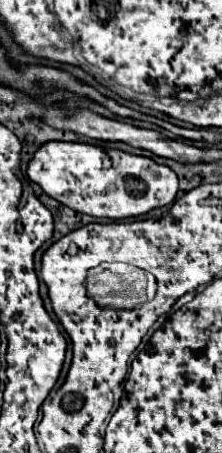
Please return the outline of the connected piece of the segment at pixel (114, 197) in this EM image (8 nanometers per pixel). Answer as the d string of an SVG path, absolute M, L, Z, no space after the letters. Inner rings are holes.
M42 143L28 161L28 177L62 205L84 215L108 219L144 215L172 203L178 193L178 177L168 165L156 163L150 157L132 155L122 149L104 149L92 143Z

